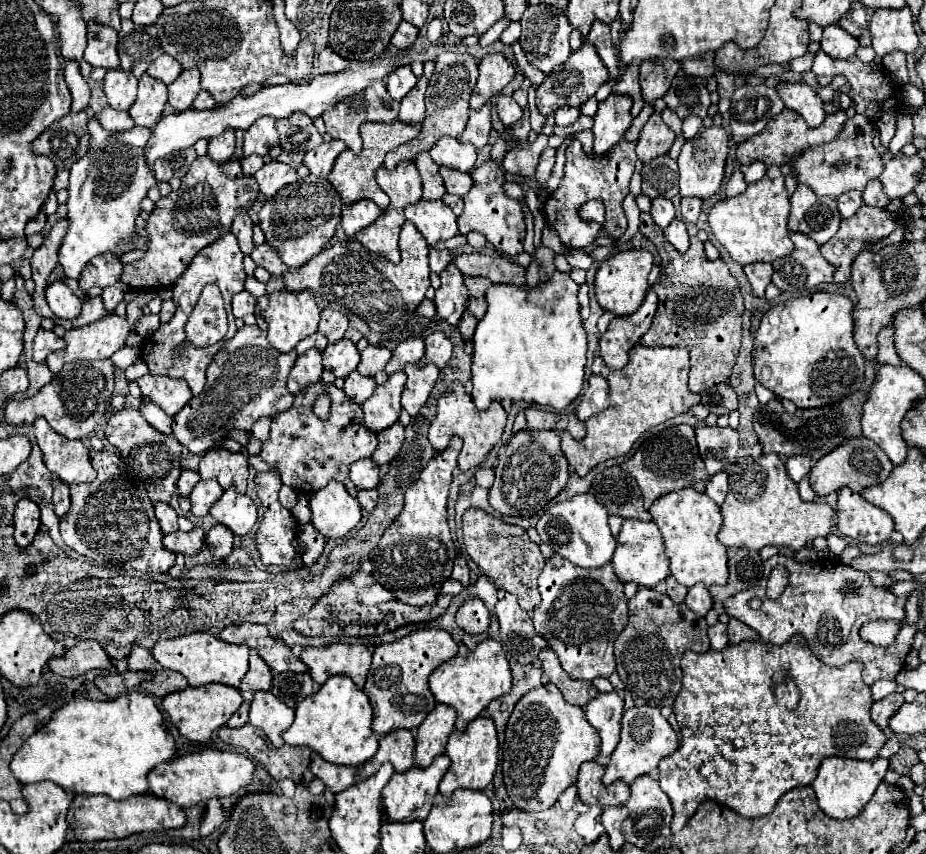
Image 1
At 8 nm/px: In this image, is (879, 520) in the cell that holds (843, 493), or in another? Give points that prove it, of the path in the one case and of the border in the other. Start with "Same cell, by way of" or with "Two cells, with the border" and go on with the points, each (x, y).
Same cell, by way of (853, 503), (875, 516)

